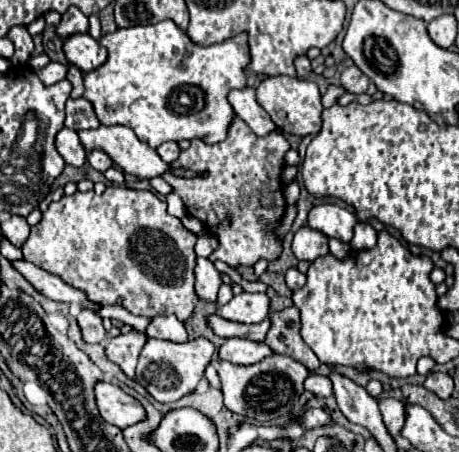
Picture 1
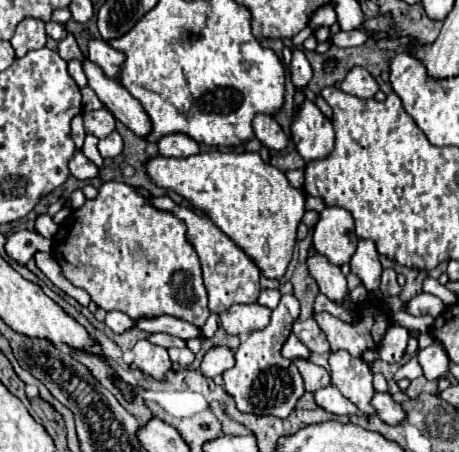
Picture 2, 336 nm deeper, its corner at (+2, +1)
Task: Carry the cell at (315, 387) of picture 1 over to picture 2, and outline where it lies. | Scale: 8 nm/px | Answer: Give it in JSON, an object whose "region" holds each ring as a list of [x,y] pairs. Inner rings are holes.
{"region":[[[333,385],[317,389],[315,403],[333,415],[359,415],[359,409],[347,397],[343,397],[341,391],[337,391],[337,387]]]}

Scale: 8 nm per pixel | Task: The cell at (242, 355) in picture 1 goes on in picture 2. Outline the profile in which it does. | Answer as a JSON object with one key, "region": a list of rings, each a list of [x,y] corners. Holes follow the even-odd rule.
{"region":[[[211,347],[203,361],[201,361],[201,373],[205,377],[215,377],[221,375],[223,371],[231,369],[235,365],[235,353],[229,347]]]}

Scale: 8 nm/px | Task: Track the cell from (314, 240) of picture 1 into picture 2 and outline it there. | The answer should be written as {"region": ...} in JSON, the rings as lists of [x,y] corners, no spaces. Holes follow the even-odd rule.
{"region":[[[319,253],[307,257],[307,269],[309,275],[317,281],[319,291],[327,295],[331,301],[341,303],[341,299],[347,295],[347,281],[341,269]]]}

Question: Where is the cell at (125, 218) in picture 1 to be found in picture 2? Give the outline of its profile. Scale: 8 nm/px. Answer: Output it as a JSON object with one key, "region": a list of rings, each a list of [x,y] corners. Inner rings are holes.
{"region":[[[107,181],[95,199],[87,199],[83,207],[73,209],[71,215],[59,225],[53,241],[53,255],[63,275],[75,285],[85,289],[91,299],[105,311],[123,311],[131,319],[173,315],[195,327],[203,327],[207,309],[207,291],[201,279],[201,265],[195,247],[187,239],[187,225],[169,211],[157,209],[147,197],[137,193],[127,183]]]}

